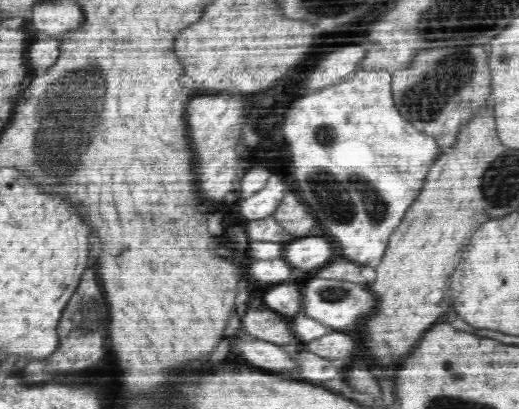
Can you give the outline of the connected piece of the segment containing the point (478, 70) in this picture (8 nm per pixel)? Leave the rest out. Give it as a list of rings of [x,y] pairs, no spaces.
[[[461,45],[444,48],[428,49],[417,52],[409,67],[393,72],[393,97],[397,97],[397,107],[401,109],[403,117],[415,125],[421,133],[429,135],[438,142],[441,149],[457,143],[459,131],[482,108],[491,93],[491,69],[489,69],[487,46]]]

